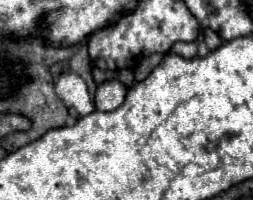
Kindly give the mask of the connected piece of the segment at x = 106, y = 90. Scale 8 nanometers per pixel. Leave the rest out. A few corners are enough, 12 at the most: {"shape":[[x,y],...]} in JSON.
{"shape":[[118,80],[100,84],[96,110],[116,110],[128,88]]}

